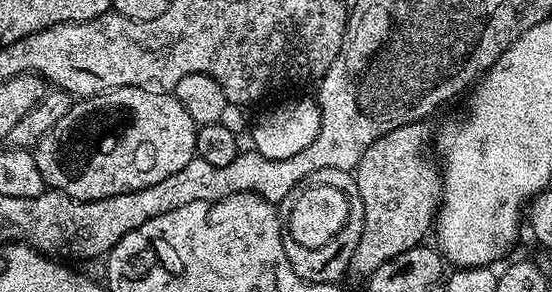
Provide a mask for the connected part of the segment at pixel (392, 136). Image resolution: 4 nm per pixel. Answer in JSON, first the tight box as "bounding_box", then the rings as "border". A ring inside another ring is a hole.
{"bounding_box":[351,120,441,275],"border":[[[422,120],[403,124],[379,136],[379,140],[363,152],[355,171],[363,200],[363,232],[351,256],[352,273],[371,275],[379,264],[387,264],[387,260],[399,256],[399,252],[422,245],[428,234],[430,237],[441,200],[441,170],[425,151],[435,138],[434,127],[427,123]]]}

